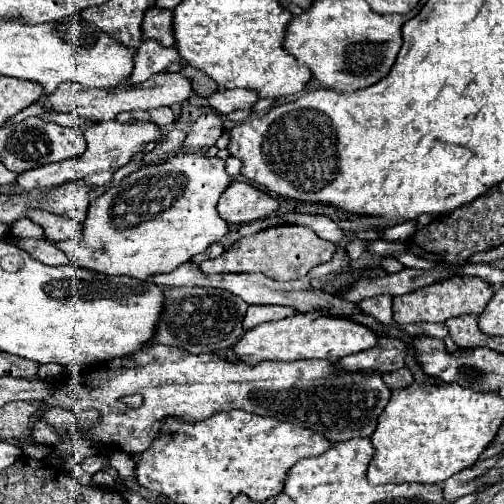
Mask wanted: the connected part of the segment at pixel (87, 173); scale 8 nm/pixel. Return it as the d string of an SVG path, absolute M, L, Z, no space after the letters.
M102 121L102 123L90 125L84 131L84 135L86 135L88 147L80 157L50 163L50 165L42 165L42 167L36 167L32 171L24 171L24 173L18 175L16 183L22 189L44 189L44 187L56 187L56 185L68 183L72 179L84 179L90 185L96 185L96 187L106 185L108 187L112 183L114 171L118 171L120 167L130 163L132 155L142 151L148 141L158 141L162 137L162 131L160 131L160 127L156 123L134 121L130 125L122 125L118 121Z

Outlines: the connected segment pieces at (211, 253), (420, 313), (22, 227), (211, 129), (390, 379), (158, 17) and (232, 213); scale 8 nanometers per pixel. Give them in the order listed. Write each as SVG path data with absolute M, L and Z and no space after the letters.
M212 243L204 253L196 255L192 261L194 261L194 263L202 263L202 261L206 261L206 259L214 259L214 257L218 257L218 255L222 255L222 253L224 253L222 243Z
M452 275L448 279L436 281L432 285L426 285L422 289L416 289L412 293L392 297L392 311L394 321L400 325L412 325L412 323L444 323L450 317L458 315L480 315L488 301L492 299L494 291L488 281L482 277L468 277L468 275Z
M18 219L18 221L14 221L12 223L12 235L16 235L16 237L36 237L36 239L40 239L42 235L44 235L44 231L42 231L42 227L40 225L34 225L30 219Z
M204 113L200 119L194 123L192 131L186 135L184 147L212 147L224 133L222 117L214 113Z
M398 369L398 371L386 373L386 375L382 375L382 379L384 379L384 383L386 383L386 387L388 387L390 391L402 389L402 387L406 387L406 385L410 385L410 383L414 381L414 379L412 379L412 373L410 373L408 369Z
M152 7L150 11L146 11L142 23L144 39L156 39L164 47L174 47L174 33L170 31L172 15L172 11L160 7Z
M234 181L218 201L218 213L226 223L244 225L264 219L278 209L278 201L250 183Z

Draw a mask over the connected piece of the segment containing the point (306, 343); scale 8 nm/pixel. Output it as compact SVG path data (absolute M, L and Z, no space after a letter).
M320 313L292 315L280 321L262 323L244 333L234 345L238 361L258 365L258 361L298 361L298 359L340 359L352 353L366 351L378 343L378 335L368 327L360 327L350 319L336 319Z

